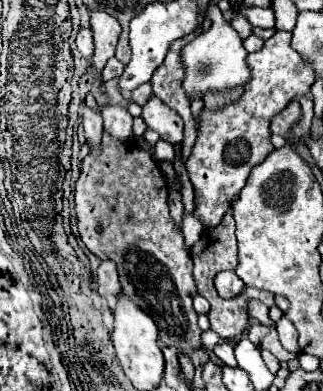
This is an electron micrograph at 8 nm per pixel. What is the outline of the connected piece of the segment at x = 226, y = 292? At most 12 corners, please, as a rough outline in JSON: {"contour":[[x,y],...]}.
{"contour":[[219,272],[215,286],[223,298],[233,298],[245,284],[235,272]]}

